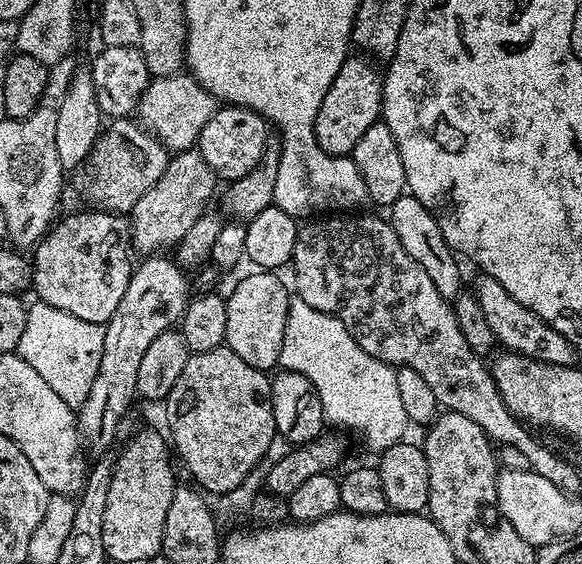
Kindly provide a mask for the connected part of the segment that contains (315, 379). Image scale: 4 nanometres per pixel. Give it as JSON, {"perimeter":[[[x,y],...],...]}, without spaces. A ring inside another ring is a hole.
{"perimeter":[[[299,298],[288,306],[279,367],[310,378],[318,398],[322,398],[325,421],[361,432],[366,447],[383,450],[405,439],[404,431],[410,428],[410,421],[398,394],[396,368],[366,354],[338,318],[306,306]]]}

